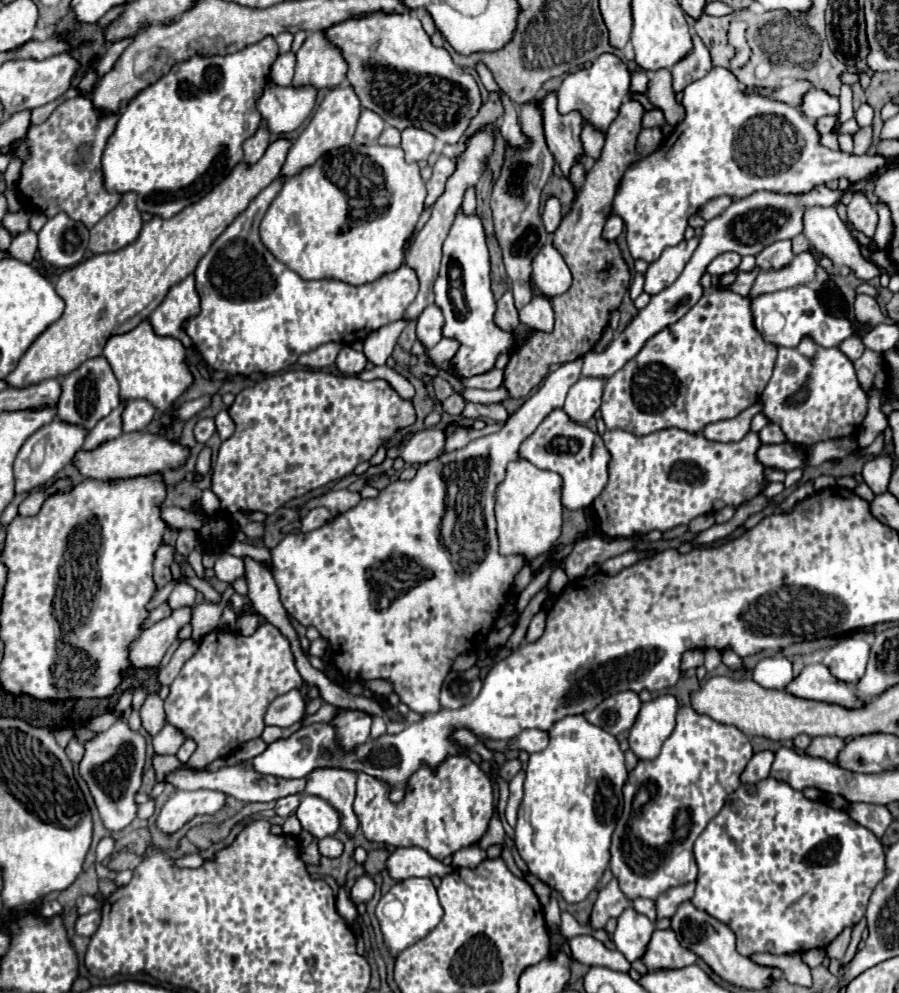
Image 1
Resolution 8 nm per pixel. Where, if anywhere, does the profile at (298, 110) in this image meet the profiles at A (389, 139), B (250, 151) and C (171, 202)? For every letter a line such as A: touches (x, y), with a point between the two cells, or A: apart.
A: apart
B: touches (265, 127)
C: touches (258, 99)

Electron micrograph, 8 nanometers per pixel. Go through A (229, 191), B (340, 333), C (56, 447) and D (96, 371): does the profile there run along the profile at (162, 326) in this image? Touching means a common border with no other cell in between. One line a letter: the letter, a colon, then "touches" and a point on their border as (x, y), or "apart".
A: touches (167, 293)
B: touches (194, 315)
C: apart
D: apart

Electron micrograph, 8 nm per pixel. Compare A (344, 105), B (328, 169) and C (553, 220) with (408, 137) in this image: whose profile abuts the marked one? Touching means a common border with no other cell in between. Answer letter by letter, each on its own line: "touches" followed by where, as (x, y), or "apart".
A: apart
B: touches (406, 159)
C: apart

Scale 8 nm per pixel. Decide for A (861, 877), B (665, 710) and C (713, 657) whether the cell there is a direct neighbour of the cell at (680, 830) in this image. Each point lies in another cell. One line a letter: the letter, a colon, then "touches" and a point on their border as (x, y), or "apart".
A: touches (713, 816)
B: touches (665, 740)
C: apart

